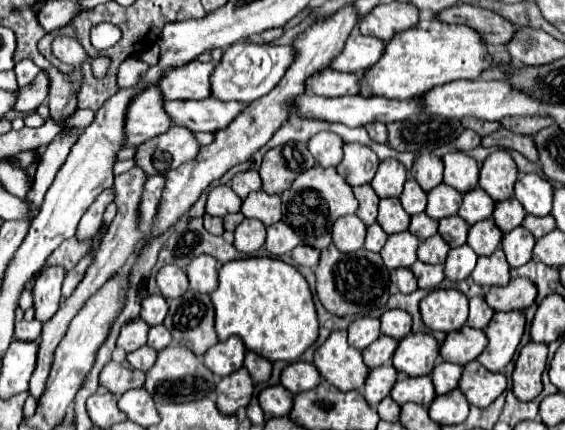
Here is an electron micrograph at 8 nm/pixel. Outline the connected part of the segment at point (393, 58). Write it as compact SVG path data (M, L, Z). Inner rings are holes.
M438 20L418 22L416 26L398 32L390 42L386 42L380 60L362 72L358 94L408 100L428 92L428 88L446 82L478 78L486 68L490 68L490 64L486 60L484 44L472 28L460 24L444 24Z

